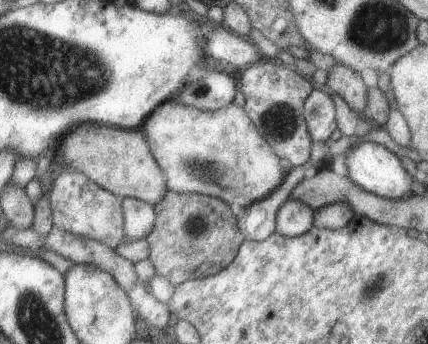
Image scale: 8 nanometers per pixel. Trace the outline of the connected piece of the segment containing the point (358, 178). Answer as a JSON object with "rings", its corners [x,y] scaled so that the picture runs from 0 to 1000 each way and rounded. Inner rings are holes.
{"rings":[[[839,410],[806,448],[804,488],[811,494],[815,523],[860,561],[879,564],[897,578],[935,578],[963,561],[956,544],[963,523],[937,485],[932,462],[932,453],[923,453],[883,416]]]}

